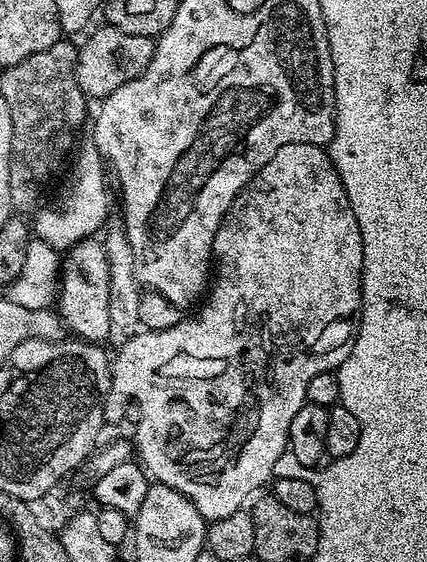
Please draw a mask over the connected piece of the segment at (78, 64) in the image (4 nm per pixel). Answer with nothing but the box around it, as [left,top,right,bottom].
[75,26,155,100]

